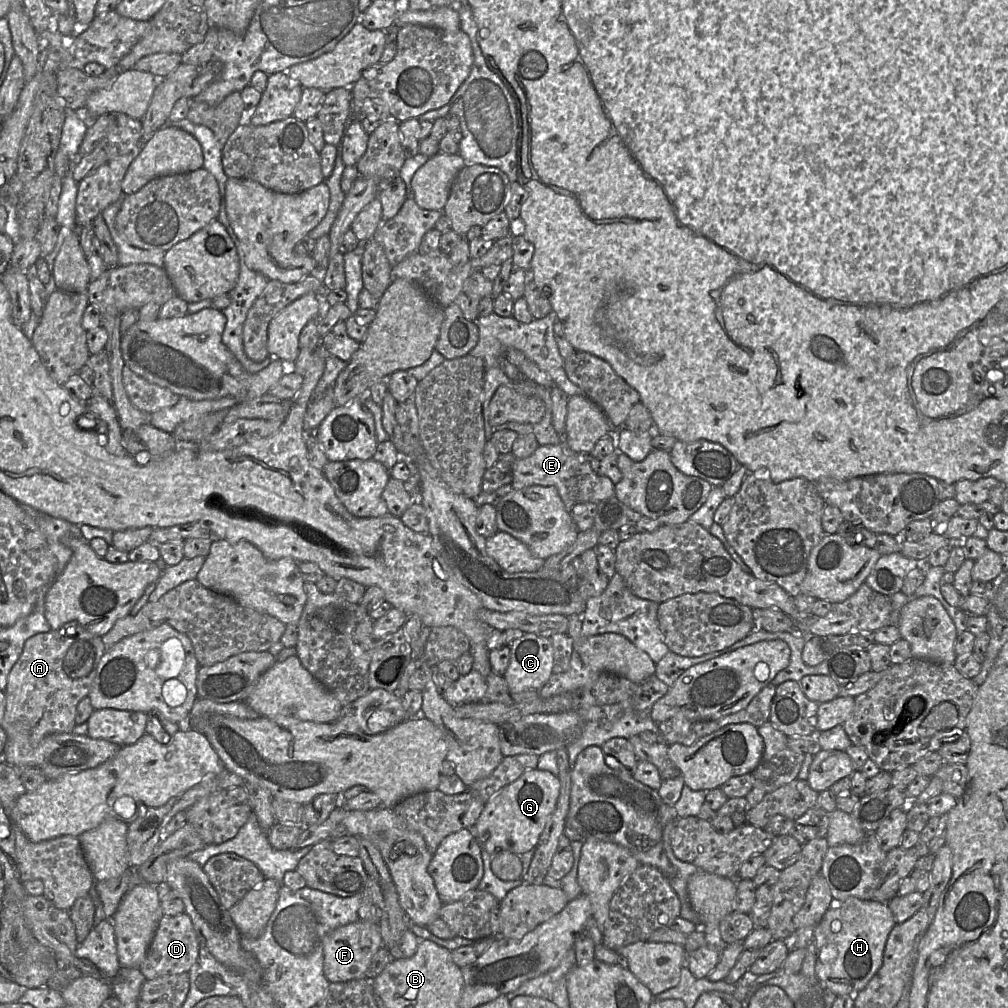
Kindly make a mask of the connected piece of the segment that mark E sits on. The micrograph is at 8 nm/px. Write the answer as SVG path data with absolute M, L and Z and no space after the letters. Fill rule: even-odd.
M563 442L557 445L540 445L531 456L515 459L511 485L515 490L522 490L532 485L555 486L569 513L575 504L583 502L598 504L615 496L615 484L612 480L598 475L584 455L569 450Z

